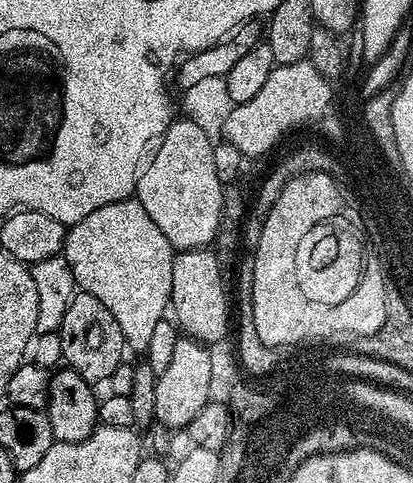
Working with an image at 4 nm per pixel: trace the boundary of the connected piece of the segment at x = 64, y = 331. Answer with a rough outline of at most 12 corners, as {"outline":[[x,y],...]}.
{"outline":[[77,291],[62,318],[63,363],[93,386],[125,359],[114,314]]}

